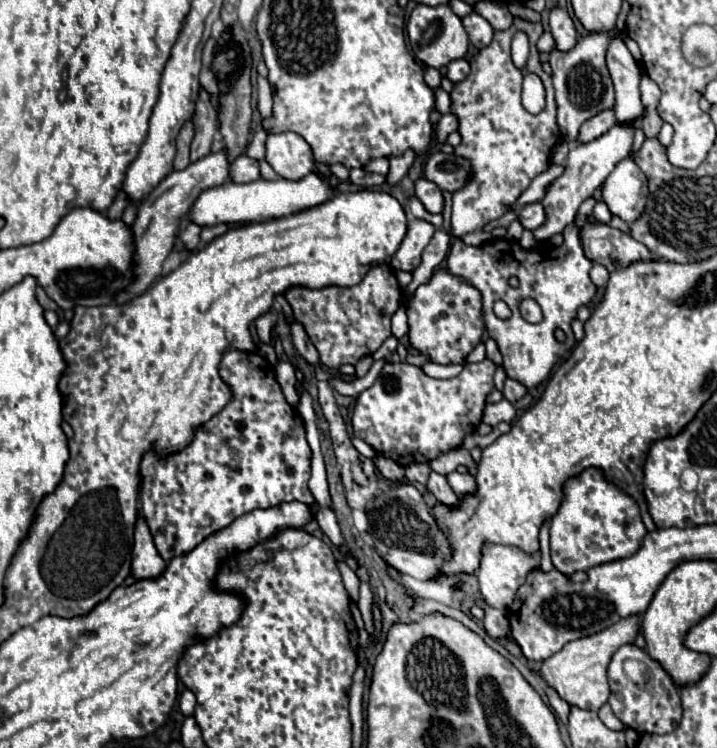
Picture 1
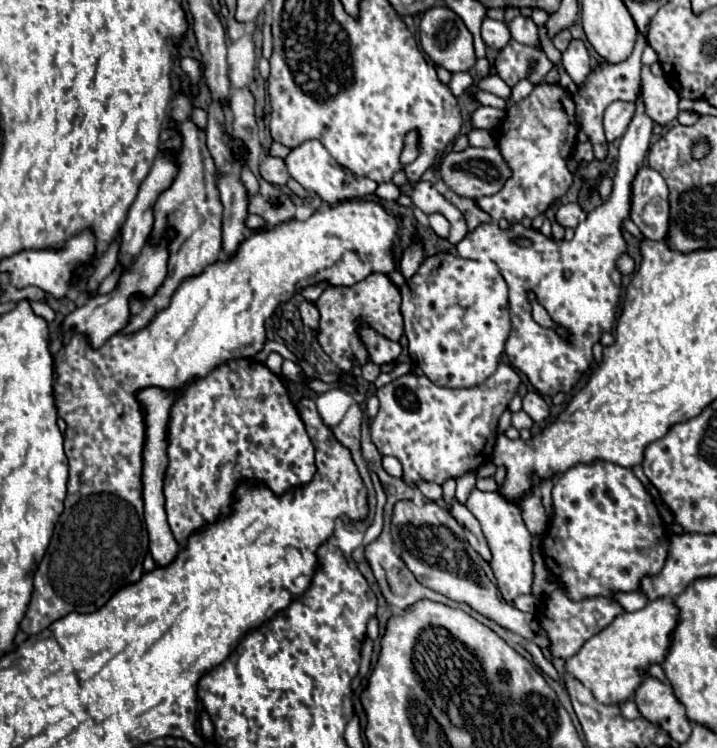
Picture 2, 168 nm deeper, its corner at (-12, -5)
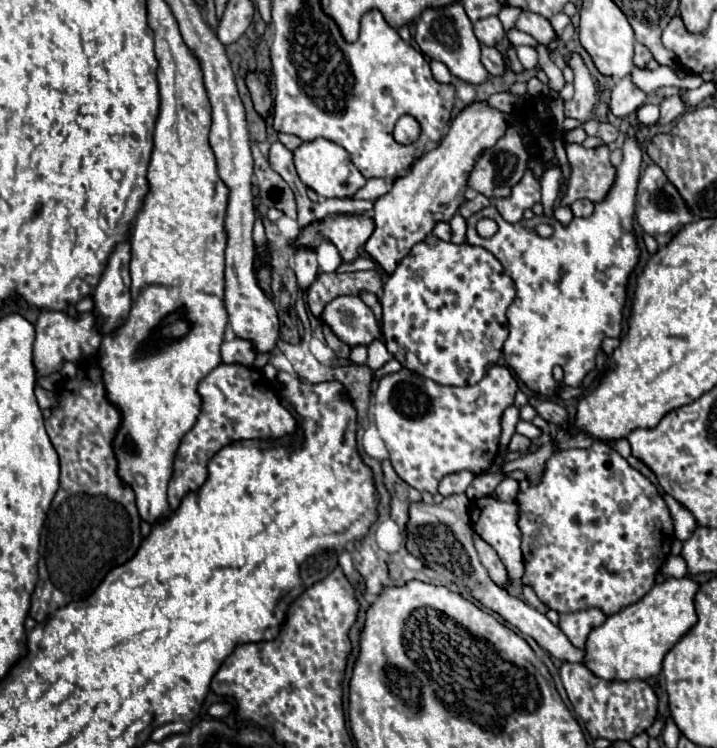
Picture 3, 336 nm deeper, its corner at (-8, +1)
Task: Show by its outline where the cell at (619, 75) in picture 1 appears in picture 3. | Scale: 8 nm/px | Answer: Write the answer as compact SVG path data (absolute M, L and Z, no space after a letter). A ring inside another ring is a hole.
M626 136L622 146L622 164L616 168L616 180L608 192L608 196L594 206L594 214L590 218L574 218L566 228L556 222L554 218L534 216L532 220L520 220L516 224L506 222L494 206L488 206L476 212L468 220L466 242L472 246L488 248L504 266L506 274L514 280L516 298L508 308L508 338L504 342L504 360L516 372L516 376L536 394L544 398L554 398L556 394L556 380L552 376L552 368L560 366L564 370L564 384L566 386L580 386L584 376L596 366L596 352L606 336L620 338L622 334L622 308L626 300L626 284L632 268L638 264L638 244L634 234L634 196L636 184L640 176L642 164L642 150L636 136ZM480 218L492 218L500 226L500 230L492 238L482 238L476 232L476 222ZM536 224L550 224L554 234L550 238L540 238L534 234Z

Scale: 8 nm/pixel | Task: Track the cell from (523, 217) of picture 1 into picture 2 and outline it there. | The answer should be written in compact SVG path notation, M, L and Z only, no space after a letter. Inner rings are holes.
M562 204L556 210L556 218L564 228L576 228L586 218L586 210L580 204Z

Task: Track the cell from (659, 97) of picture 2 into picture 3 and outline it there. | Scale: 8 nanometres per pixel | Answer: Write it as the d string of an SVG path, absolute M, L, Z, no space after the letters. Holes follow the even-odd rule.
M636 44L636 54L634 54L634 64L638 66L638 68L646 68L646 64L652 60L652 54L648 52L648 48L646 46L642 46L642 44Z

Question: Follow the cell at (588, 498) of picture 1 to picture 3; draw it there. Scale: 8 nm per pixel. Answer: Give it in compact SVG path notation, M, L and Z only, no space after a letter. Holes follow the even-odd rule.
M594 440L594 444L586 450L582 448L570 448L570 450L562 450L550 456L550 460L546 462L546 470L542 476L542 482L538 486L530 486L528 480L520 482L520 492L518 492L518 506L520 506L520 520L518 526L522 530L522 552L524 552L524 576L522 576L522 584L528 584L534 588L534 592L538 594L538 598L550 606L556 612L576 612L582 608L600 608L606 616L620 612L622 608L626 608L632 602L638 602L652 586L654 586L654 576L658 574L660 566L664 564L664 560L670 556L670 544L674 538L674 528L672 528L672 518L670 512L662 500L662 496L658 494L656 486L642 476L638 470L634 470L620 454L616 454L616 450L612 450L606 442Z

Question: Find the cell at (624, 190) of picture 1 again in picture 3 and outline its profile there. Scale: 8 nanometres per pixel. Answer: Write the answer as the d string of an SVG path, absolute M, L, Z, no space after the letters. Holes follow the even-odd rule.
M650 164L640 176L638 194L636 194L636 220L642 226L642 230L658 242L658 246L666 246L682 226L690 224L694 220L692 214L688 212L684 200L680 198L678 190L668 182L662 168L656 164Z

